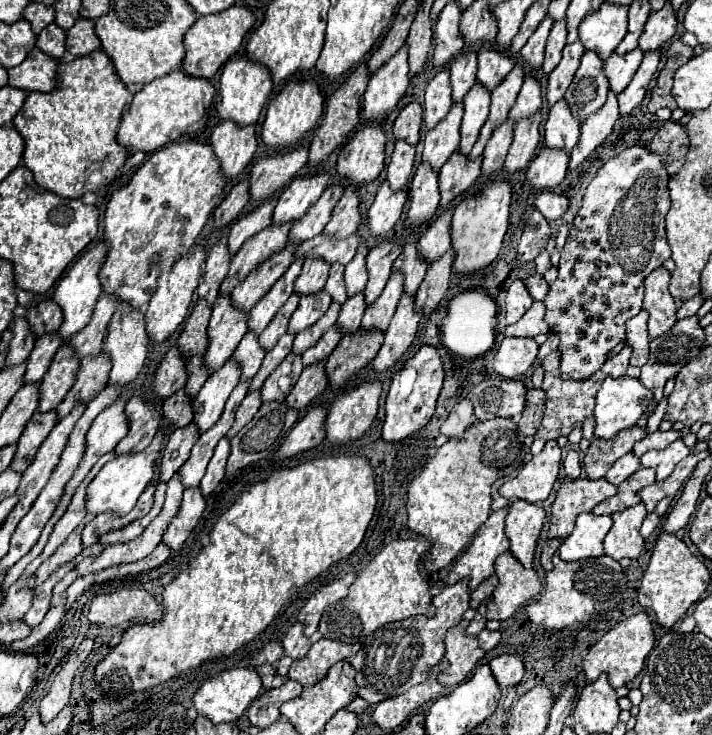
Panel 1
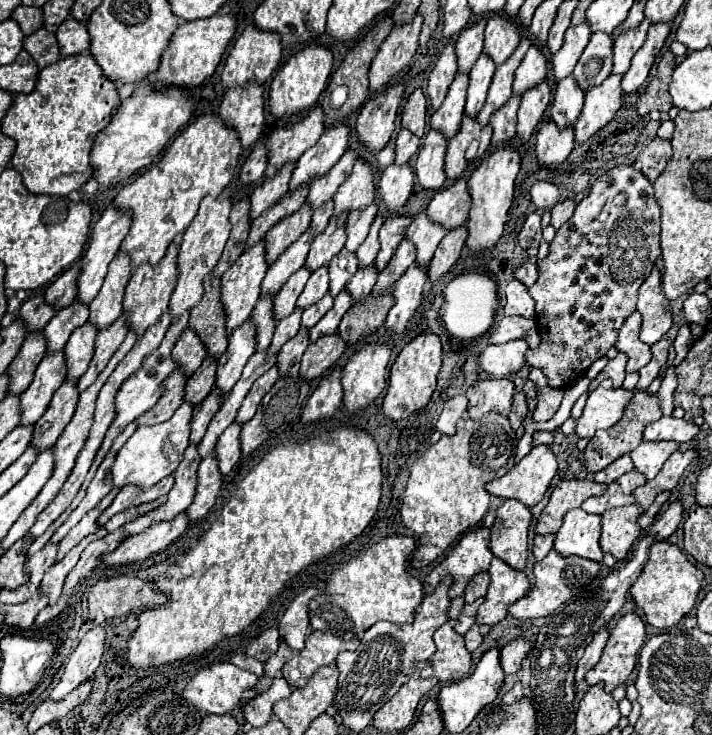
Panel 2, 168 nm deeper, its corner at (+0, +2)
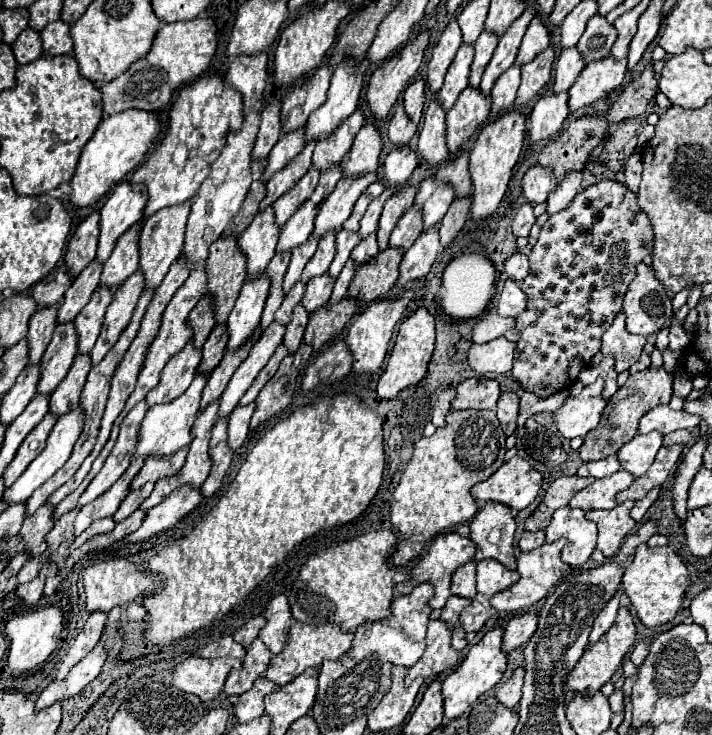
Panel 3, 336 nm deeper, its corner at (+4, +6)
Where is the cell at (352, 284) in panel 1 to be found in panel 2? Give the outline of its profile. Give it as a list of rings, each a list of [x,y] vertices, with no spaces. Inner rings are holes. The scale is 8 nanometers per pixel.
[[[380,212],[380,214],[374,218],[372,226],[370,226],[368,238],[366,238],[366,240],[360,244],[360,248],[356,250],[356,256],[358,256],[358,260],[360,260],[360,268],[366,268],[368,264],[372,264],[372,262],[376,260],[376,254],[378,254],[378,230],[380,230],[380,226],[382,226],[384,220],[386,220],[386,216]]]

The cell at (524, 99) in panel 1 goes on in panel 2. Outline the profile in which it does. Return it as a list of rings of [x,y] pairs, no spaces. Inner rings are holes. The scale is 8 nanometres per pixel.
[[[532,44],[530,50],[526,52],[524,60],[520,62],[520,68],[516,70],[514,94],[522,96],[528,88],[532,88],[532,84],[542,82],[546,78],[546,72],[548,72],[548,58],[540,48],[536,48]]]

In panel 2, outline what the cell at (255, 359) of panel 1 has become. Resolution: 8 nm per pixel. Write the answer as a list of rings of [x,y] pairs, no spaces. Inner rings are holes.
[[[264,296],[256,302],[256,308],[252,312],[252,320],[256,324],[256,348],[258,350],[266,350],[270,346],[270,340],[272,340],[272,334],[274,334],[274,326],[276,326],[276,320],[272,316],[274,308],[272,308],[272,300],[264,300]]]

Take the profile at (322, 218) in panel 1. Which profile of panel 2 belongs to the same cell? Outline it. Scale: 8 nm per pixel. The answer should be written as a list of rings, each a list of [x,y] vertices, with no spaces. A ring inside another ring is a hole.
[[[346,150],[344,156],[324,176],[320,176],[320,180],[316,180],[316,182],[310,184],[308,202],[312,204],[312,208],[322,206],[326,200],[330,200],[334,196],[334,192],[338,190],[338,186],[352,172],[352,166],[354,166],[356,158],[358,158],[358,154],[354,150]]]

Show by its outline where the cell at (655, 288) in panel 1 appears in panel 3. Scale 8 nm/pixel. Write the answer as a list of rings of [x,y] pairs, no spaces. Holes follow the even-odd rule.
[[[644,262],[638,264],[638,274],[624,296],[622,312],[626,314],[628,332],[640,336],[662,330],[672,318],[672,300]]]

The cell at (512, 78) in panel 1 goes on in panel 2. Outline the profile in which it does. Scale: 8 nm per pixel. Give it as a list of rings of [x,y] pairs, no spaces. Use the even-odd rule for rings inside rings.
[[[522,36],[516,52],[504,62],[500,64],[500,68],[496,68],[494,76],[492,76],[492,84],[490,84],[490,90],[488,90],[488,96],[486,96],[486,102],[482,106],[482,110],[478,112],[478,122],[480,124],[488,124],[488,118],[494,110],[502,108],[510,94],[512,94],[512,80],[514,80],[514,70],[520,66],[526,50],[530,48],[532,40],[528,40],[526,36]]]

